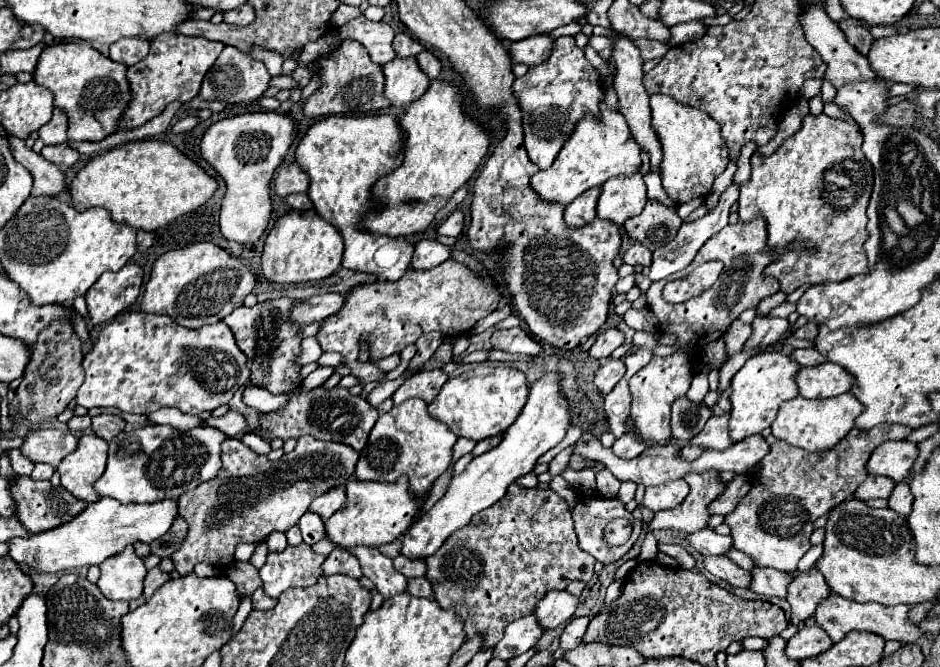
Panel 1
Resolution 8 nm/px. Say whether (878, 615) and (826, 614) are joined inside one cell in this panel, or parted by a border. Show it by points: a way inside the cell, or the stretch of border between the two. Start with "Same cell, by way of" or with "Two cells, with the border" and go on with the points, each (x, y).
Same cell, by way of (852, 614)

